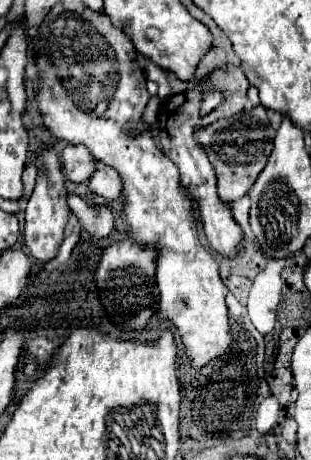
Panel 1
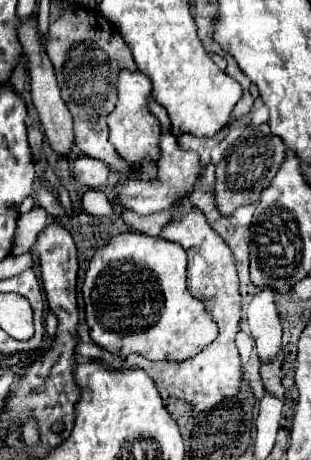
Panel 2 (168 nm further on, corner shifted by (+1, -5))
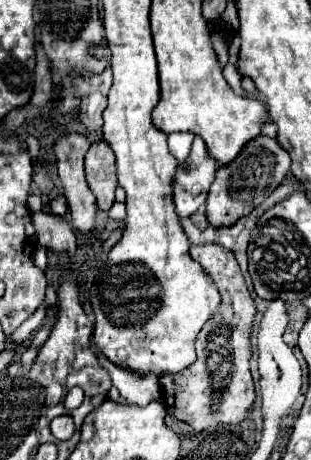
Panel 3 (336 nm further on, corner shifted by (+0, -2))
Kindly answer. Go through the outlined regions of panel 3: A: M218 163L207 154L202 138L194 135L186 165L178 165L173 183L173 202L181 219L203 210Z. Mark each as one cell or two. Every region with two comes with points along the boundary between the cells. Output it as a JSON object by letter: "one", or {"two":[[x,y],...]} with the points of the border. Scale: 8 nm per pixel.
{"A":"one"}

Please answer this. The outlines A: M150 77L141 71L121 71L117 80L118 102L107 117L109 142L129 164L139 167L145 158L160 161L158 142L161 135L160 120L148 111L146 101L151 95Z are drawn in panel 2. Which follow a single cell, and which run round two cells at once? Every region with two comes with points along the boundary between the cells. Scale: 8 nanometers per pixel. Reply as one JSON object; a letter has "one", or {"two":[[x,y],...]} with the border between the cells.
{"A":"one"}

